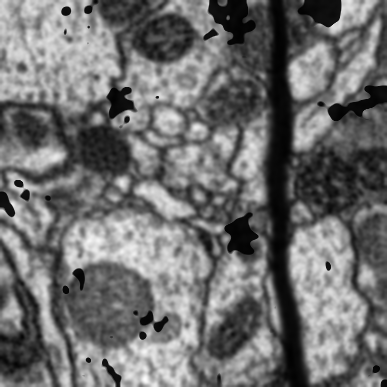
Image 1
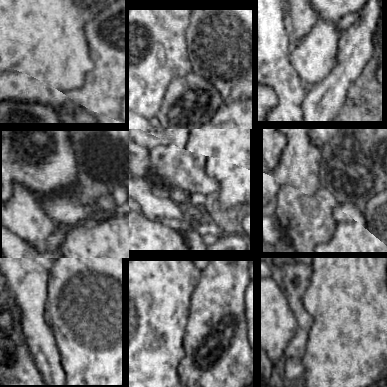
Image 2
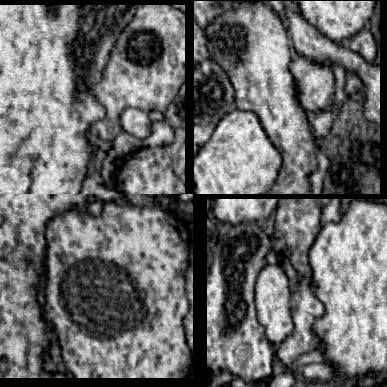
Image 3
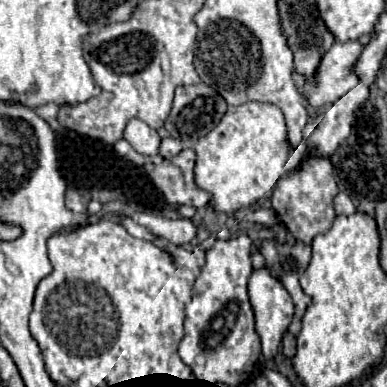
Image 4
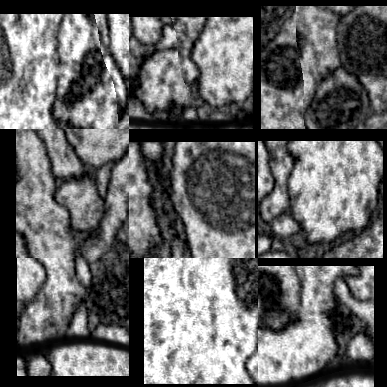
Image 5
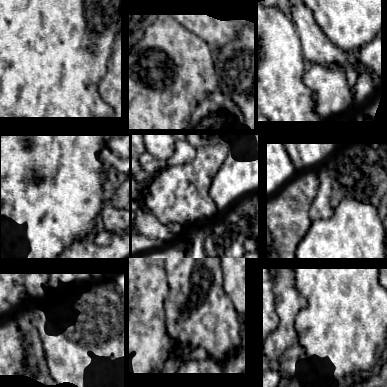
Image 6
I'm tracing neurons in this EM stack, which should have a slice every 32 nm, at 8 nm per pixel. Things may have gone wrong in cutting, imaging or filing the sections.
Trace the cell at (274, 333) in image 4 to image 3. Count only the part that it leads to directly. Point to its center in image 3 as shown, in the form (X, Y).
(274, 295)

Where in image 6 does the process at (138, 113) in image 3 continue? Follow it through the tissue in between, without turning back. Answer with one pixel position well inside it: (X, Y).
(160, 143)

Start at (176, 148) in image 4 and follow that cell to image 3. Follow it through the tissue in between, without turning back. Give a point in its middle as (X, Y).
(162, 135)

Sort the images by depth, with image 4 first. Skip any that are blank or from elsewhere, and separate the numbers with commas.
4, 2, 1, 5, 6, 3

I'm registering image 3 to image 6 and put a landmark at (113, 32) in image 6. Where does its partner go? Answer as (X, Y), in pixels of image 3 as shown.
(108, 39)

